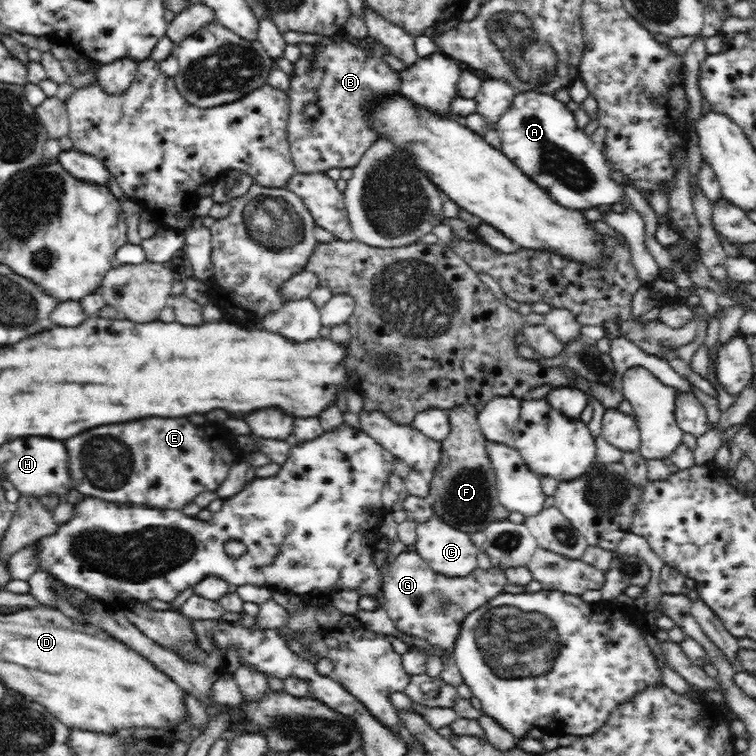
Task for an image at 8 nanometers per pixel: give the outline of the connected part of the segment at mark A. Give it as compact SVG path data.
M534 90L522 92L506 110L497 134L504 155L561 206L584 211L609 209L614 204L631 207L624 186L610 178L607 156L590 136L580 130L574 113L554 96Z

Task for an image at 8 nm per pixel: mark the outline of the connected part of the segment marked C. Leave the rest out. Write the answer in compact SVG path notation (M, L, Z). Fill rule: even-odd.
M431 518L426 522L418 523L416 528L416 553L435 572L448 577L468 577L478 567L478 546L470 539L467 532L460 532L456 528L450 528L448 524L442 522L440 518Z

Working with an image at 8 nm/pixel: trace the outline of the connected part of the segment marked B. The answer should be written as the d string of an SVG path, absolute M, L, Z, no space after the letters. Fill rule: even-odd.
M334 34L326 38L326 44L316 46L312 62L300 58L294 64L294 76L290 78L287 94L290 96L287 134L297 172L326 173L329 168L355 167L366 149L377 140L379 135L372 128L372 120L368 120L369 112L375 105L398 95L403 84L398 72L384 62L384 54L388 54L384 43L376 42L372 48L362 48L352 44L350 38L344 42L342 36ZM312 92L316 97L309 98ZM308 102L317 102L321 111L318 118L308 119L304 115Z

